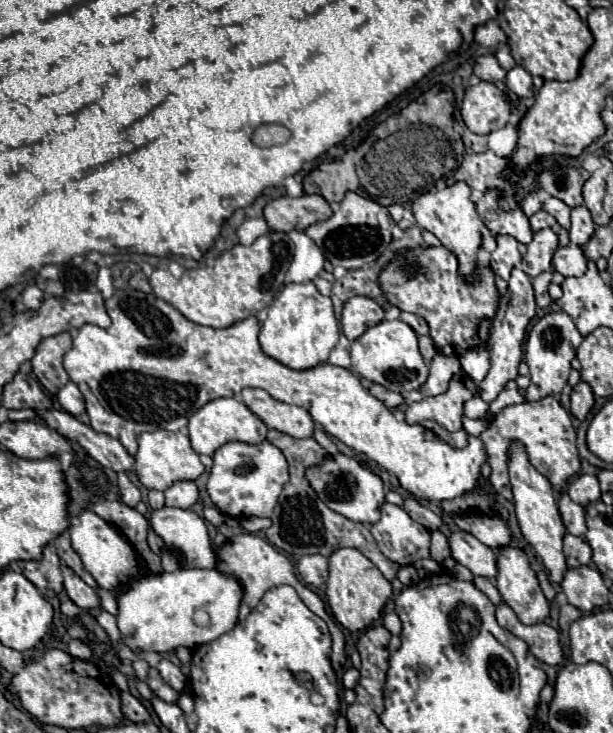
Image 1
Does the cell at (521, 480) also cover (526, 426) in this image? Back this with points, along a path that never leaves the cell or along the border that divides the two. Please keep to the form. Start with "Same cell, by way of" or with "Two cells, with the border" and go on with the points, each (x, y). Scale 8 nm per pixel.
Two cells, with the border (513, 502), (513, 491), (509, 480), (510, 447), (517, 442), (523, 445), (528, 461), (534, 466), (534, 469), (550, 480), (555, 492)

